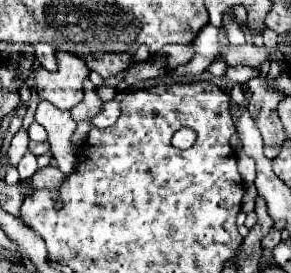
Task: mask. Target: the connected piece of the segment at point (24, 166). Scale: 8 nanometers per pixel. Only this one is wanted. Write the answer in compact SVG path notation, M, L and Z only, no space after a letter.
M26 151L26 155L22 157L22 161L18 163L18 173L20 173L20 179L24 181L24 179L30 179L32 175L34 175L34 171L38 169L38 165L36 165L36 157L30 153L30 151Z

